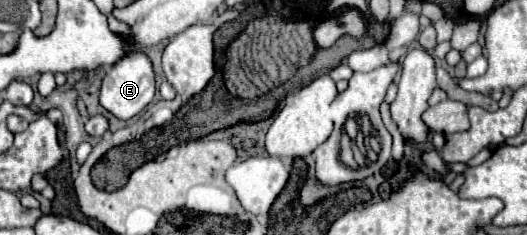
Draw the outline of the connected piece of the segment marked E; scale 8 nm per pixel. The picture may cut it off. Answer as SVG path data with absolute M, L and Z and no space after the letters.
M136 49L126 53L122 59L118 59L114 65L104 69L104 79L100 87L100 105L110 111L114 117L126 121L136 117L152 99L156 93L156 77L150 57L144 49Z

